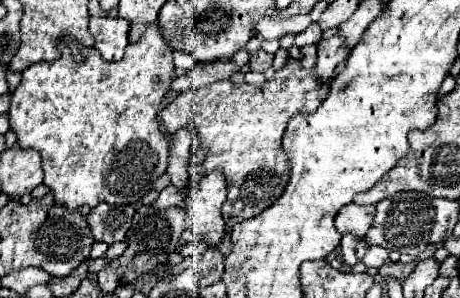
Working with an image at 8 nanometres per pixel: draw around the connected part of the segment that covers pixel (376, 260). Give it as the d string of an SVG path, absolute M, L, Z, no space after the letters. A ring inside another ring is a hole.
M370 246L368 248L368 252L366 252L366 256L362 258L362 262L370 268L380 268L380 266L384 266L386 264L386 260L388 260L388 250L384 250L384 248L380 248L380 246Z

